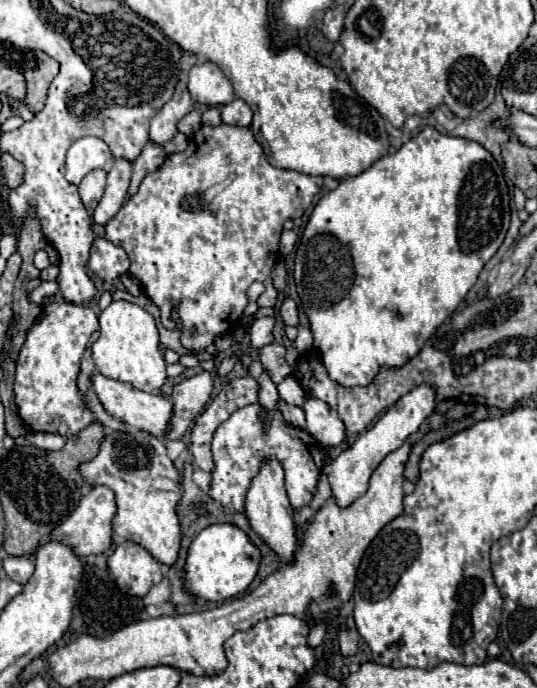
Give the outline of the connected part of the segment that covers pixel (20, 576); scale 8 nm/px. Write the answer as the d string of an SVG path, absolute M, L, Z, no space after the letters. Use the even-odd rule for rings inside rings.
M23 555L23 557L5 557L3 559L3 569L5 573L15 579L17 583L27 583L27 579L31 577L31 571L35 569L35 561L31 555Z

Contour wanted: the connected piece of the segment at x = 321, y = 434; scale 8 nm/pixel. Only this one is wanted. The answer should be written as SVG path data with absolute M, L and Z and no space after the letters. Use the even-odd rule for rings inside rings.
M303 393L303 411L307 421L307 431L323 445L339 445L345 439L343 421L337 417L337 411L331 409L325 401L315 399L309 393Z

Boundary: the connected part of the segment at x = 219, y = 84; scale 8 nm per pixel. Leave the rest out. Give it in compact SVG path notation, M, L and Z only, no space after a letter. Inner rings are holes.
M211 61L197 63L191 67L189 93L191 93L193 101L203 103L203 105L211 105L211 107L227 105L231 99L235 99L231 81Z

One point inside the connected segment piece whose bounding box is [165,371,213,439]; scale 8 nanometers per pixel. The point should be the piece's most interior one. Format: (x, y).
(189, 397)

